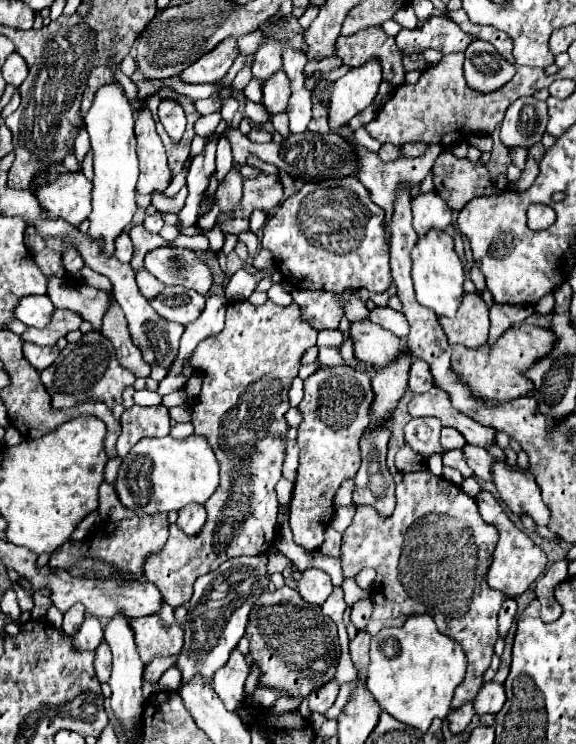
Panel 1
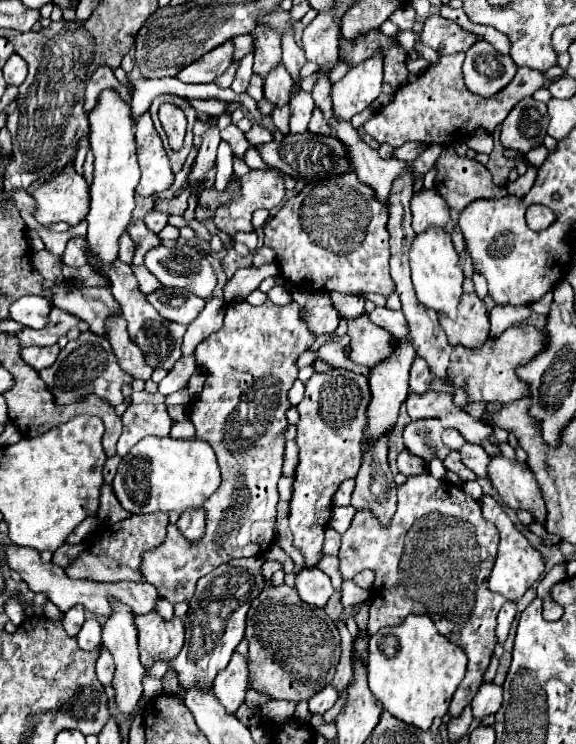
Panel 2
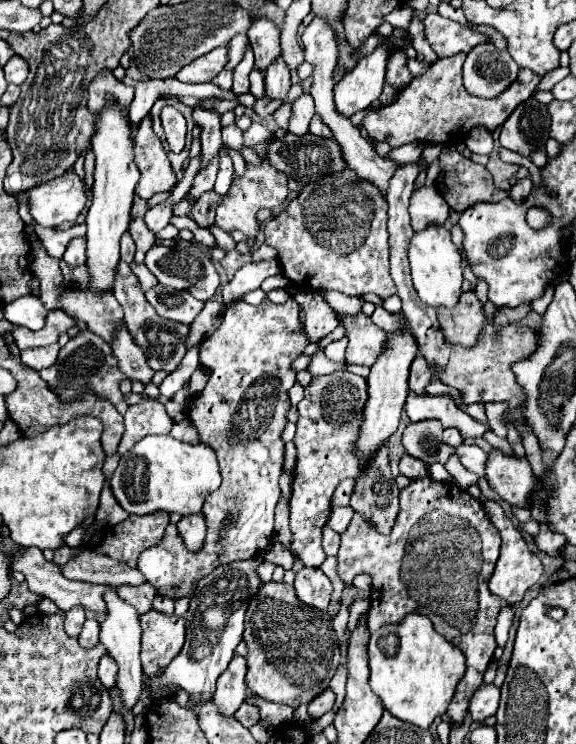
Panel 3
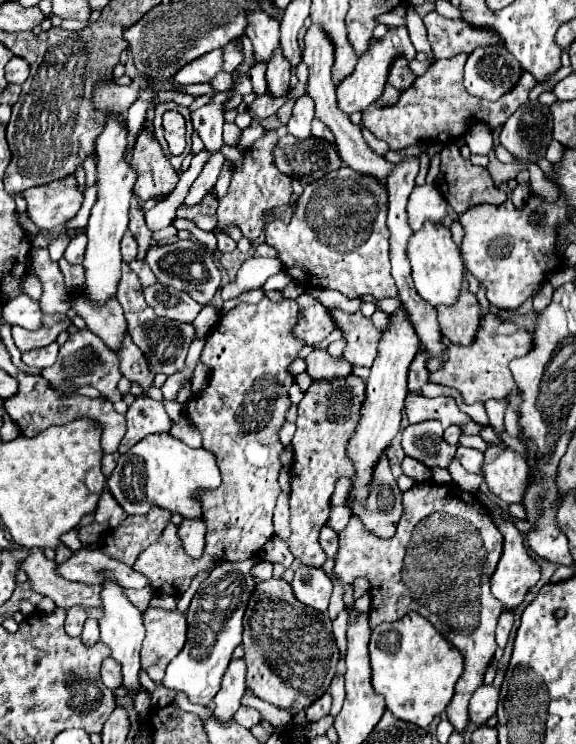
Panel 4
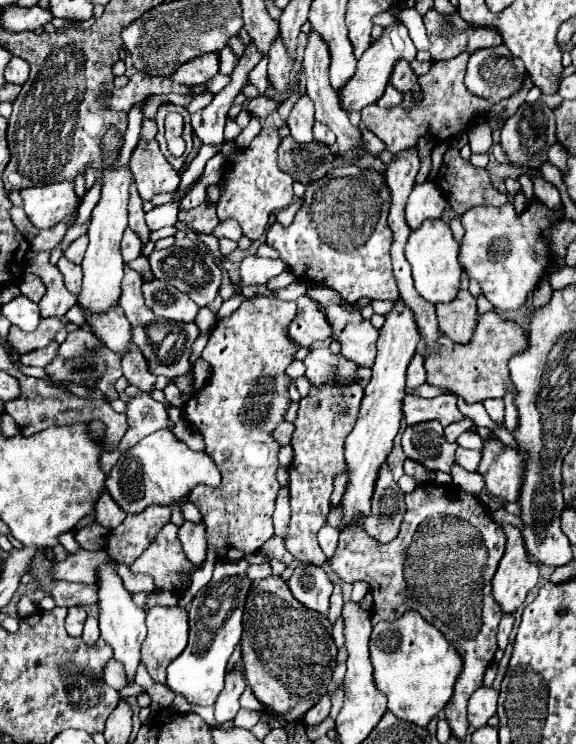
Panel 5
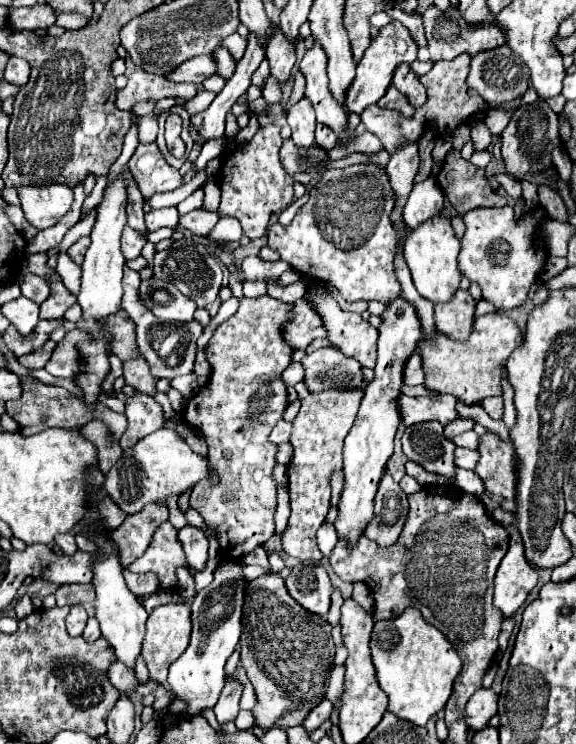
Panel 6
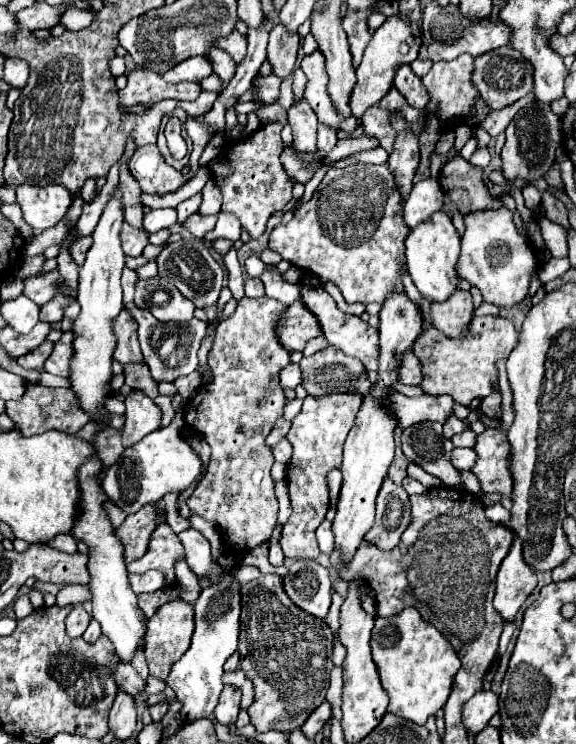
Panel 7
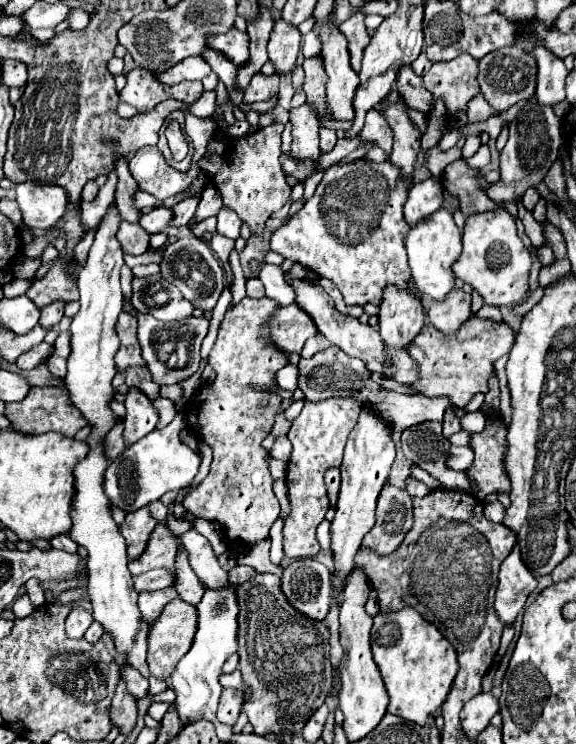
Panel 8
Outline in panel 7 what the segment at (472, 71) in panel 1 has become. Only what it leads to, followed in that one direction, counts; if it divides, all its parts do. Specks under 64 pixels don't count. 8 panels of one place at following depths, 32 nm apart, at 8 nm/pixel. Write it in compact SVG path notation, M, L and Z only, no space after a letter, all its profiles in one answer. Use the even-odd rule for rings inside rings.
M502 46L474 58L472 84L490 108L500 110L504 106L514 104L532 90L532 68L528 68L528 62L512 46Z

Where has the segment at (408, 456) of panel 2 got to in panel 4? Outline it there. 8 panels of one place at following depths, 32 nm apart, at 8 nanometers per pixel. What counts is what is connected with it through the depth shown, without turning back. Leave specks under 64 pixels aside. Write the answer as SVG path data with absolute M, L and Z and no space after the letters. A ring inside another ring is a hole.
M408 456L402 460L402 474L414 478L416 482L420 482L420 480L430 480L430 478L432 478L430 468L426 468L424 464L420 464L418 460L408 458Z

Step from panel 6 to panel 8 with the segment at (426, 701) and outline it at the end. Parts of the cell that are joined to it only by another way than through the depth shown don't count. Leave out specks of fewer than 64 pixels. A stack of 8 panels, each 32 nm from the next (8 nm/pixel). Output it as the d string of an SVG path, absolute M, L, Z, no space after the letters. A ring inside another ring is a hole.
M412 606L392 614L378 614L372 626L372 654L382 674L386 692L390 696L388 712L404 720L424 726L428 716L434 714L446 700L454 676L460 668L456 650L438 632L438 628L426 622Z

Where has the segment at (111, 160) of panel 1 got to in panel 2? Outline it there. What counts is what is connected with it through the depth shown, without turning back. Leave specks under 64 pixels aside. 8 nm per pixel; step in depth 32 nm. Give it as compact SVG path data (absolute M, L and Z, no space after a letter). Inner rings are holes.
M102 90L96 108L88 112L90 122L90 146L94 152L94 180L92 180L92 204L88 222L88 244L102 262L116 260L116 244L122 232L128 228L134 212L134 190L140 178L136 140L134 140L134 118L130 104L114 90Z

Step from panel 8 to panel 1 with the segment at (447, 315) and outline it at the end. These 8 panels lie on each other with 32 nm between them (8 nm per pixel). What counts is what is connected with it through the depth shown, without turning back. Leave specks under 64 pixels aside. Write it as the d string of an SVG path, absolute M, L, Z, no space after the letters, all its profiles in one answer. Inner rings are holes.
M464 294L456 318L440 318L450 344L462 344L466 348L482 348L486 344L490 320L488 306L480 294Z

